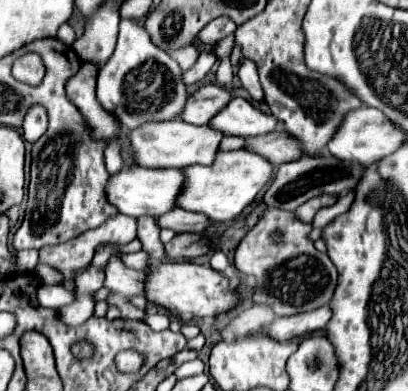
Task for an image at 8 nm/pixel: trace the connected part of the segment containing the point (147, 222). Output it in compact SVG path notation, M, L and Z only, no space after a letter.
M141 215L137 217L137 239L143 245L143 251L147 251L151 255L151 265L159 263L159 259L165 255L163 243L159 239L159 227L155 223L153 217L149 215Z

